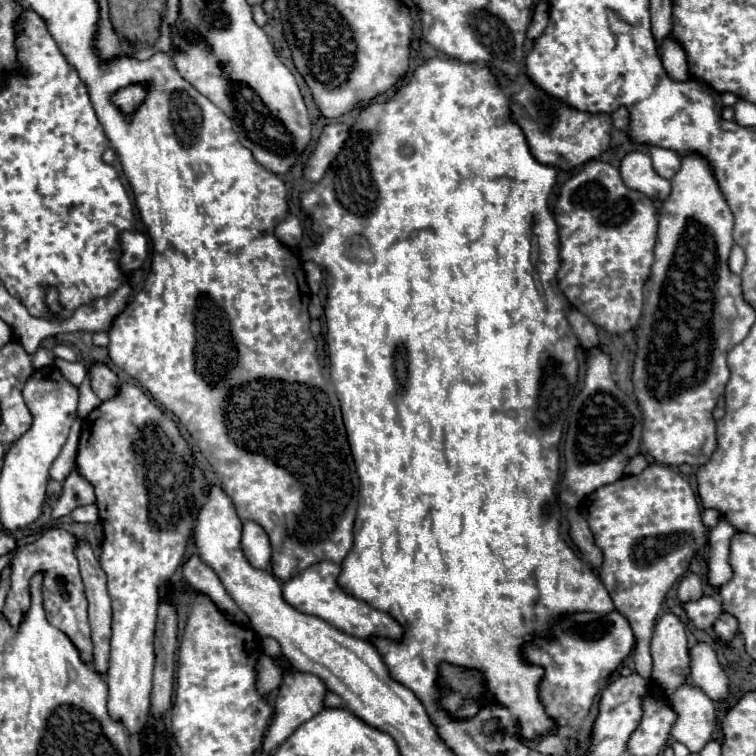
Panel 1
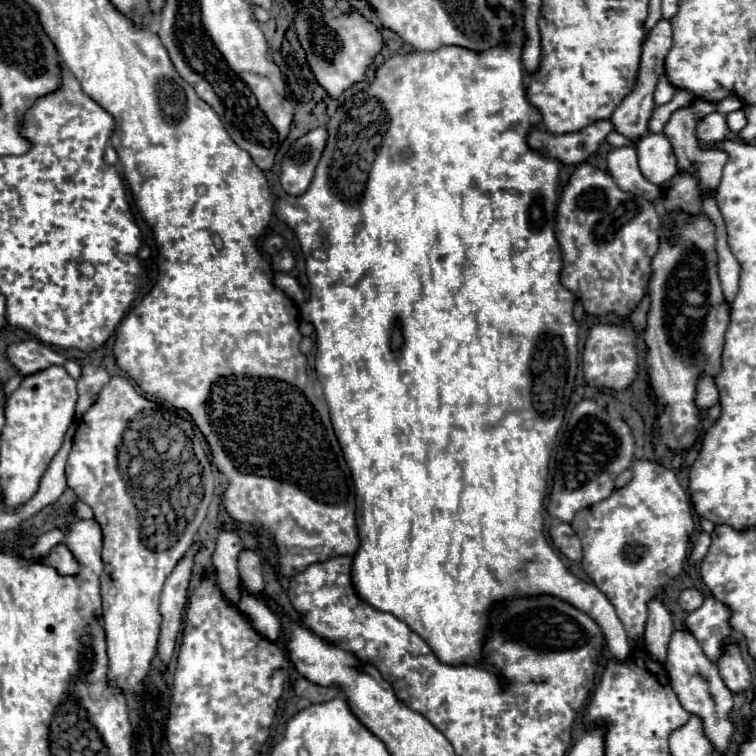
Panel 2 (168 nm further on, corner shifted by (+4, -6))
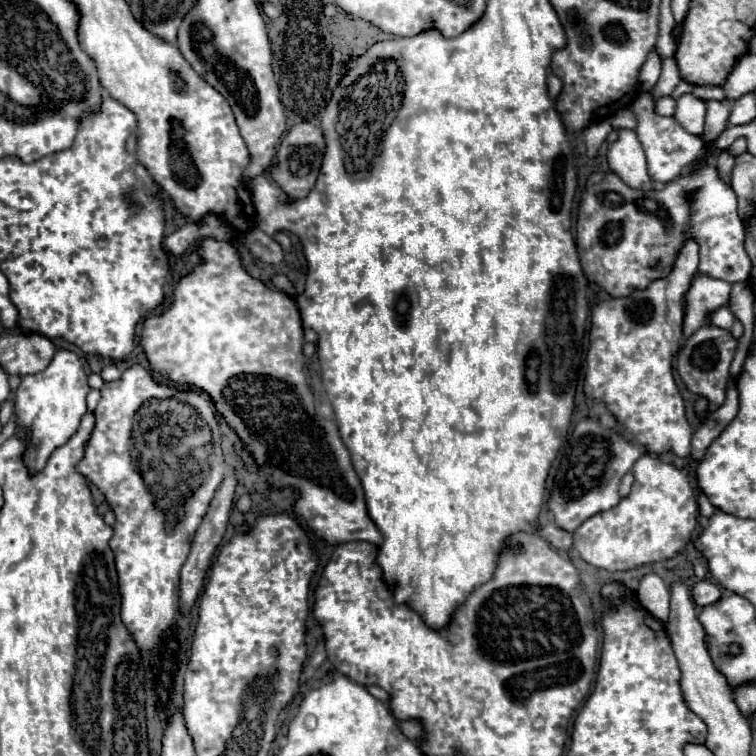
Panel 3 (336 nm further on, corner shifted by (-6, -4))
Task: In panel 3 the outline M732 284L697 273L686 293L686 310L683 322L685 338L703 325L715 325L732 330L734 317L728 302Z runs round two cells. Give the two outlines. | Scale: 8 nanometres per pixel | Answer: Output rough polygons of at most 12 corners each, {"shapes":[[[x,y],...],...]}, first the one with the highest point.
{"shapes":[[[697,273],[686,293],[685,338],[728,305],[732,284]],[[728,305],[708,313],[709,324],[732,330],[734,317]]]}

